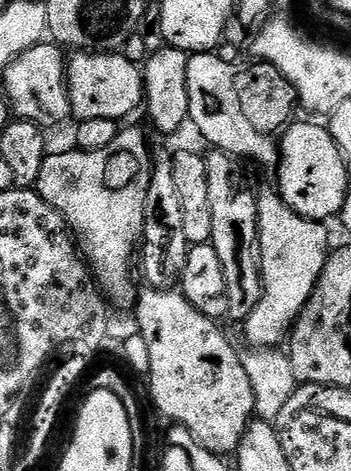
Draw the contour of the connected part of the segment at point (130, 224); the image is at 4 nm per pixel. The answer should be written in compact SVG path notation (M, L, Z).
M125 127L106 150L71 151L53 151L42 162L35 191L68 223L78 251L105 301L113 309L121 308L131 313L138 299L132 268L134 272L134 257L144 234L146 190L150 190L153 149L148 149L142 129Z

